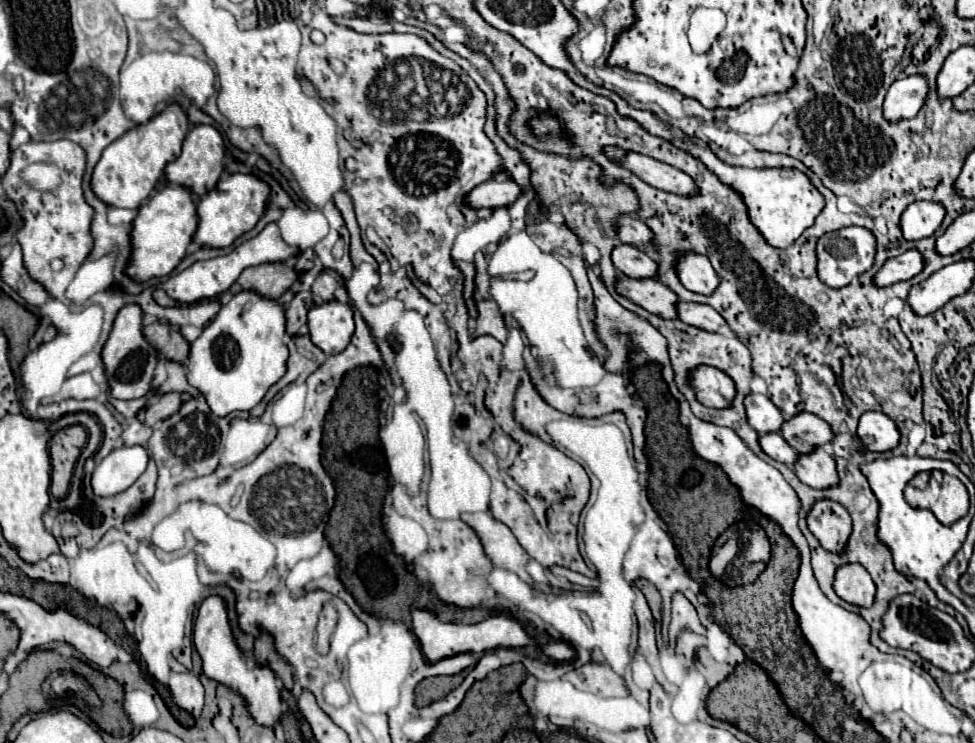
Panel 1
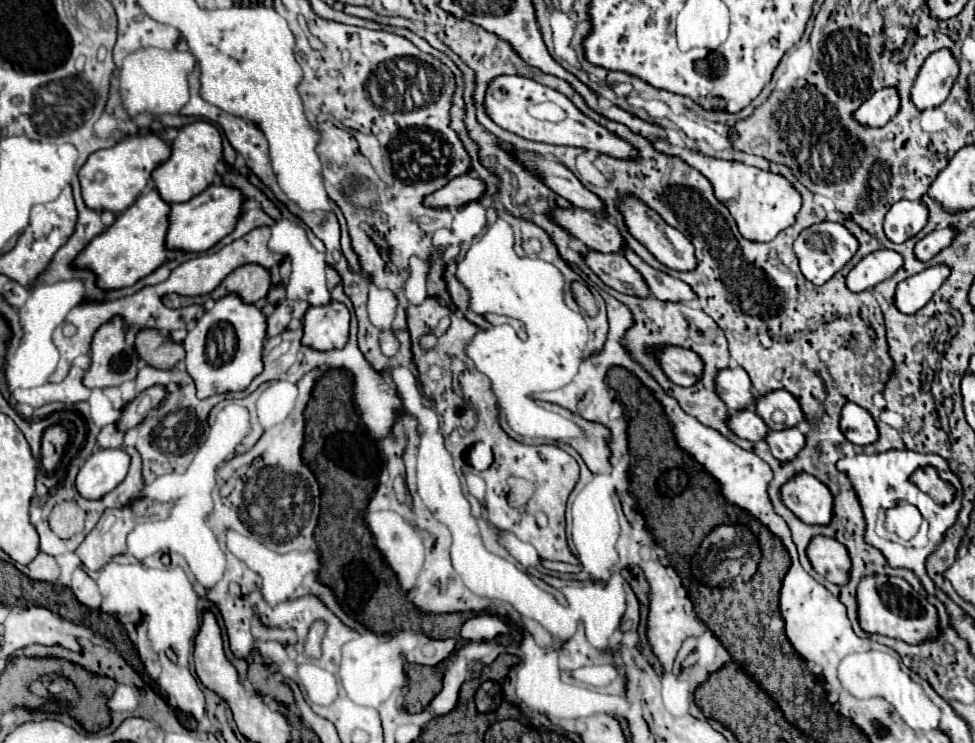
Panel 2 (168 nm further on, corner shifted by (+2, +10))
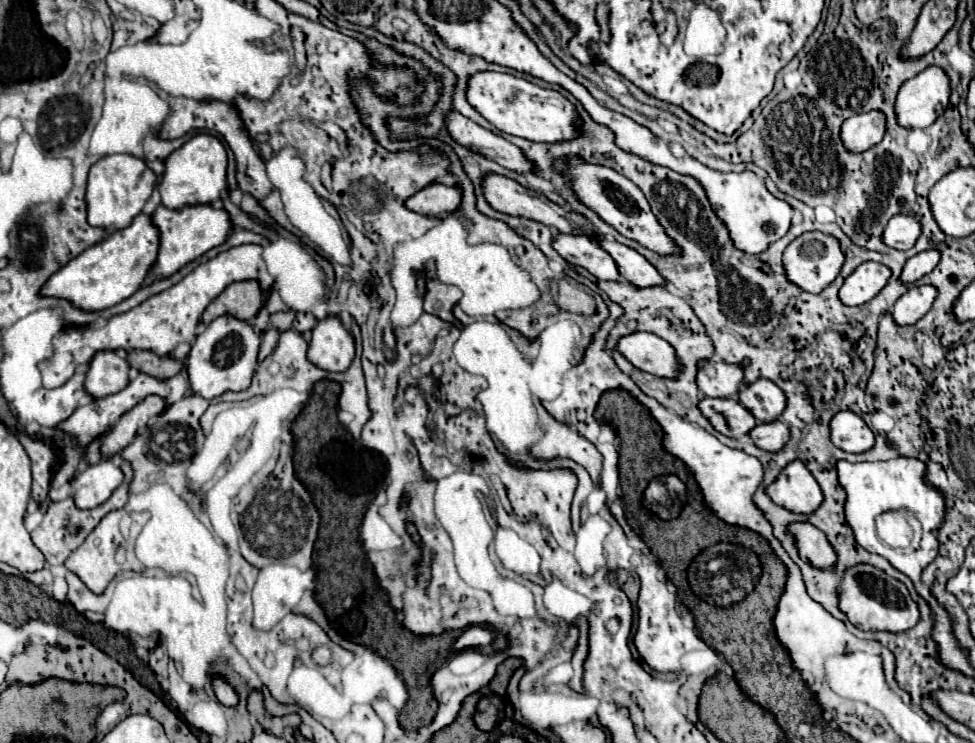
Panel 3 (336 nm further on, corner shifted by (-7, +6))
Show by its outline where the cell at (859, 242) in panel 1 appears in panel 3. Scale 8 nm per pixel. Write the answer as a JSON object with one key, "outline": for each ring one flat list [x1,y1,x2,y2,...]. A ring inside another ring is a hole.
{"outline":[[810,231,800,237,796,237,782,255,784,269,788,281,792,281,796,287,808,291,808,293,820,293,824,287,828,287,840,273,840,267,844,263,844,255,840,251,838,241,832,235,824,235,820,231]]}

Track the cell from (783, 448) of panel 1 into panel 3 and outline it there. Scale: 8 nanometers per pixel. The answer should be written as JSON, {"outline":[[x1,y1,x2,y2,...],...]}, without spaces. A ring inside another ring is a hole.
{"outline":[[702,397,700,411,710,425,726,437,742,437,756,425,756,419,738,401,726,397]]}

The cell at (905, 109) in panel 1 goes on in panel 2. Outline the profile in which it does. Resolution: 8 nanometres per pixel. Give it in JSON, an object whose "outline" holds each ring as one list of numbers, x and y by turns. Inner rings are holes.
{"outline":[[883,87,855,111,855,119,863,125,883,127,897,113,899,113,899,91,895,87]]}

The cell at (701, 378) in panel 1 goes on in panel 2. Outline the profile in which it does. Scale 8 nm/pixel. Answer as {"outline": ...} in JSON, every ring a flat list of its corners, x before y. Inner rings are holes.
{"outline":[[665,347,657,357,665,375,677,385,691,387,695,385,695,381,699,381,699,377,703,377,703,361,699,361,699,355,695,351]]}

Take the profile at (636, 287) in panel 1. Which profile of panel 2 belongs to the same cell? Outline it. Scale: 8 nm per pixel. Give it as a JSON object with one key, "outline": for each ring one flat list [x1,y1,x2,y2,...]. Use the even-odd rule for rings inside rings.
{"outline":[[589,251,585,253,585,261,607,287,633,297,651,295,651,291,647,289,647,281,643,281,643,275,623,257,623,253,605,255,599,251]]}

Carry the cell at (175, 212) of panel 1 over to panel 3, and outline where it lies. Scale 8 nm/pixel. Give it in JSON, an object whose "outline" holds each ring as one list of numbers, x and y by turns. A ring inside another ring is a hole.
{"outline":[[138,215,126,229,114,231,108,239,96,243,92,249,86,249,80,253,80,257,74,257,60,273,54,273,40,293,44,297,56,297,66,299,72,303,72,307,82,311,102,311,108,309,132,293,140,289,140,283,146,279,152,263,158,255,158,229,152,225,148,215]]}

